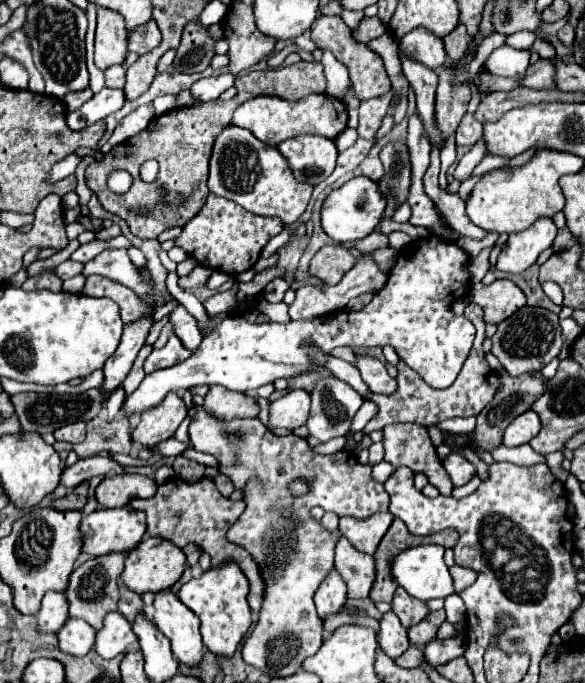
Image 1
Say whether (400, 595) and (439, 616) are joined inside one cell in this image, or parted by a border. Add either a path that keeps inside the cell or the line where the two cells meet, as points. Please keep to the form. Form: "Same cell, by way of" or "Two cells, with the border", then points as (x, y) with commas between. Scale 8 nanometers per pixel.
Two cells, with the border (407, 629), (412, 628), (413, 626), (415, 626), (415, 624), (418, 624), (419, 622), (425, 620), (425, 618), (429, 616), (430, 611)

